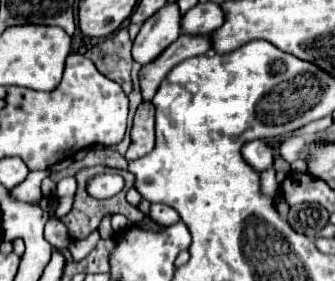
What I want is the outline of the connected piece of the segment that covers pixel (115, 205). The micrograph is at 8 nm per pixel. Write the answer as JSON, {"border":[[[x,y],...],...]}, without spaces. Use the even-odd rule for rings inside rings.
{"border":[[[101,165],[85,167],[85,169],[77,171],[77,195],[75,195],[75,203],[73,203],[73,209],[61,219],[67,225],[71,239],[85,239],[89,233],[93,233],[97,229],[97,225],[101,223],[101,219],[107,213],[121,213],[131,223],[137,223],[137,221],[145,219],[145,215],[137,207],[133,207],[133,205],[129,205],[125,201],[125,193],[127,193],[127,189],[133,187],[133,181],[135,181],[132,173],[121,171],[121,177],[125,179],[123,191],[117,193],[115,197],[103,199],[103,201],[89,197],[87,191],[85,191],[87,179],[91,179],[97,173],[117,173],[117,171],[101,167]]]}

